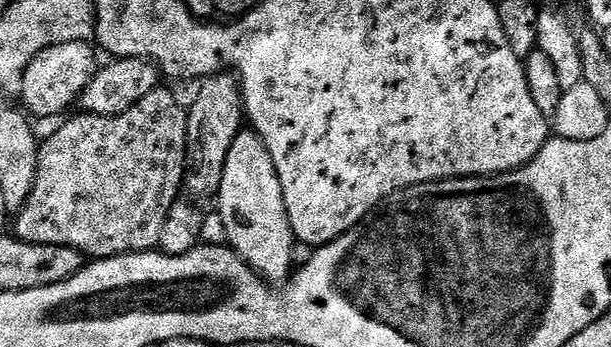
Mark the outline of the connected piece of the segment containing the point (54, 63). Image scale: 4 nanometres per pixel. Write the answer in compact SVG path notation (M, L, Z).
M70 42L53 44L53 48L45 48L45 52L38 54L23 73L21 99L26 113L36 119L66 115L66 110L78 103L79 97L93 80L97 69L94 49L96 47L91 42Z

